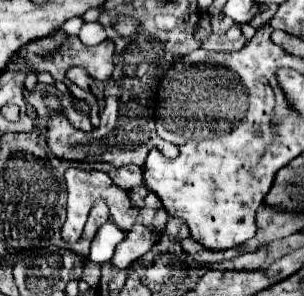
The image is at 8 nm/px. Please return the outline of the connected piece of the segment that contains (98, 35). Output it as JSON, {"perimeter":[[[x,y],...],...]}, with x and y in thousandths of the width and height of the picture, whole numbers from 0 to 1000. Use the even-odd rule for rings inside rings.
{"perimeter":[[[322,74],[276,81],[276,88],[263,95],[263,135],[270,135],[270,149],[289,149],[289,155],[316,155],[316,149],[342,142],[342,135],[349,135],[342,88],[329,88]]]}

